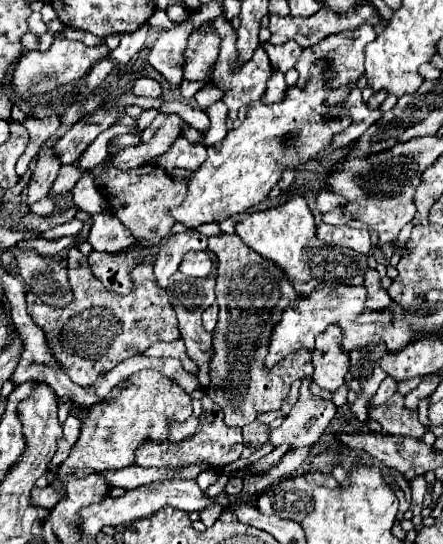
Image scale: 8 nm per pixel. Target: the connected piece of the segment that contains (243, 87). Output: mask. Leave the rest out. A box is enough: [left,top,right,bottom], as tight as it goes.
[206,17,273,121]

